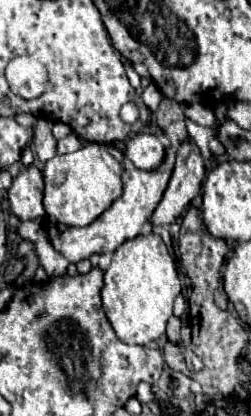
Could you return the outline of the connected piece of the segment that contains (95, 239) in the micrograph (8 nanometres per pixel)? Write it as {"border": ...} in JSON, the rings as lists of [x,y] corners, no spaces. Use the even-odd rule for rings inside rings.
{"border":[[[165,130],[169,134],[171,140],[171,148],[167,150],[167,156],[163,160],[163,164],[159,166],[159,170],[137,170],[137,168],[127,168],[123,172],[123,196],[117,198],[111,208],[107,212],[103,212],[93,224],[85,226],[85,228],[65,228],[61,230],[59,238],[61,238],[61,246],[59,252],[69,260],[69,262],[79,262],[83,258],[89,258],[93,254],[105,254],[105,252],[115,252],[125,240],[139,236],[143,224],[149,220],[153,208],[157,206],[157,202],[163,196],[163,190],[167,188],[169,182],[169,174],[173,170],[173,158],[175,158],[175,150],[179,148],[181,140],[173,134],[173,130]]]}

